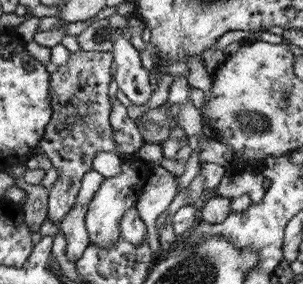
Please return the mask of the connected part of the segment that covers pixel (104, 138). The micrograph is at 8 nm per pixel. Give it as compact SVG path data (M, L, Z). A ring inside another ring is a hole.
M87 49L80 52L71 52L69 61L59 66L56 72L49 75L50 100L52 116L45 128L45 133L38 143L37 150L41 150L55 169L59 170L59 178L53 184L48 196L48 219L54 224L60 223L73 207L82 179L88 171L93 170L93 160L97 153L106 151L113 152L115 149L114 130L110 124L110 111L112 103L107 96L108 88L112 81L110 74L113 63L113 52Z

